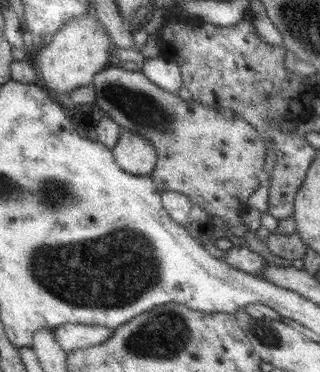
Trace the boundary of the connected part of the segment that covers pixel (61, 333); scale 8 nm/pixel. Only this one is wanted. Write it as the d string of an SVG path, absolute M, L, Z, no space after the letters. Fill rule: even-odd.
M64 324L54 329L56 340L68 354L76 349L84 349L102 343L112 335L114 328L102 325Z

